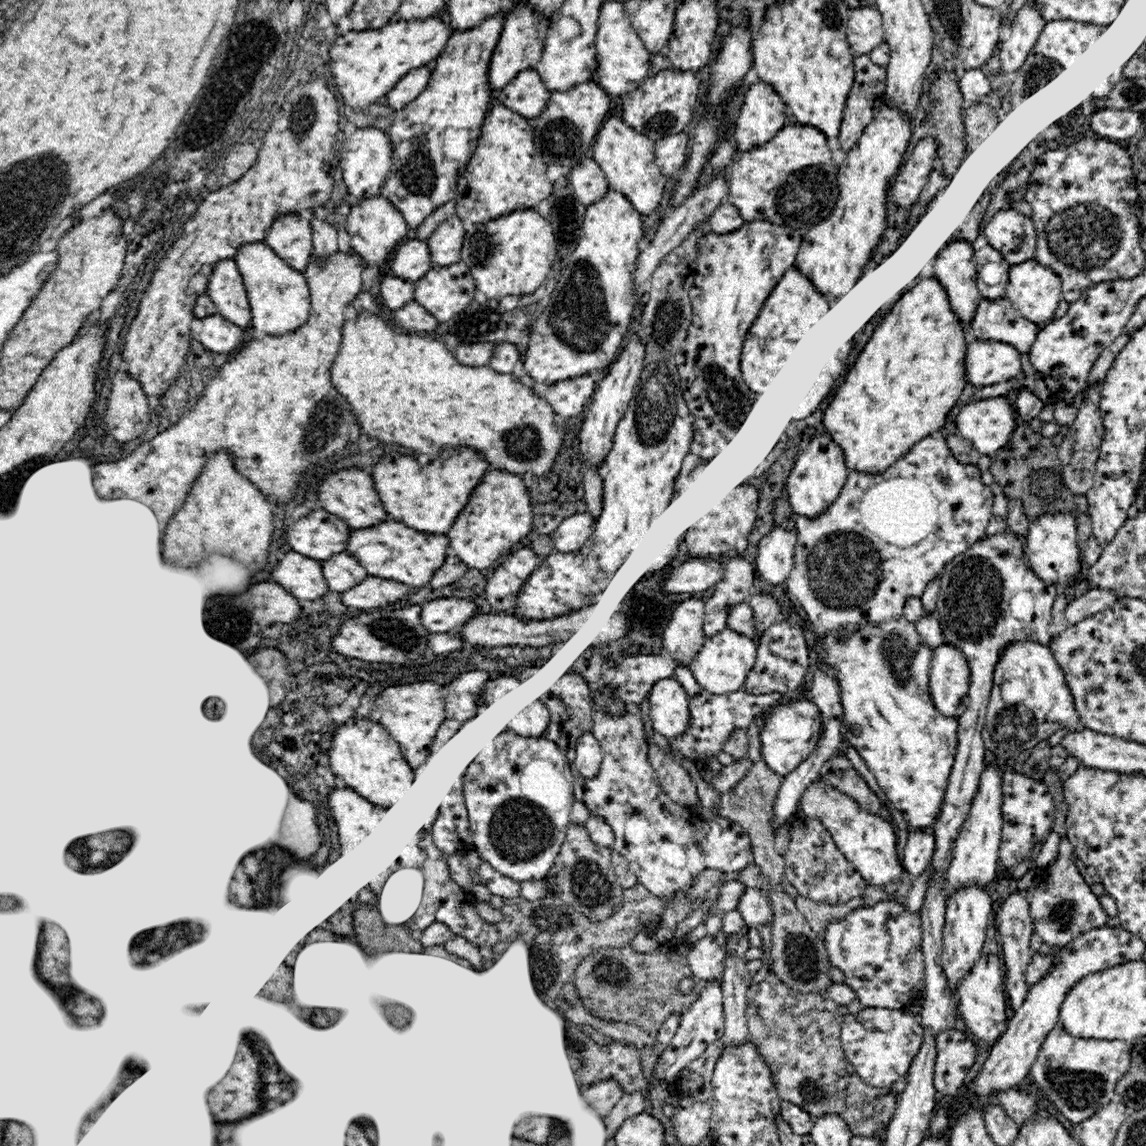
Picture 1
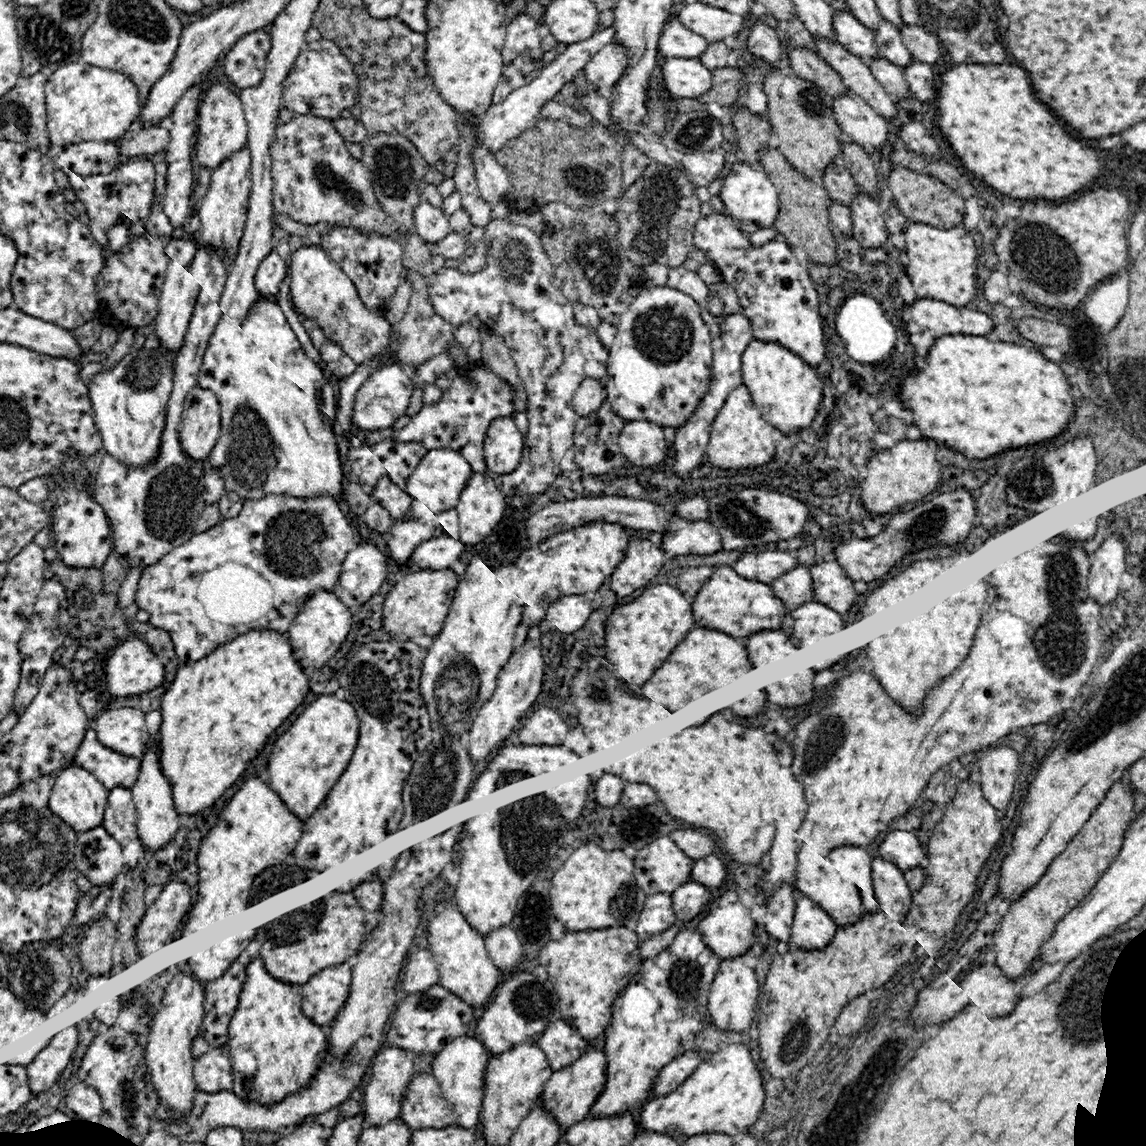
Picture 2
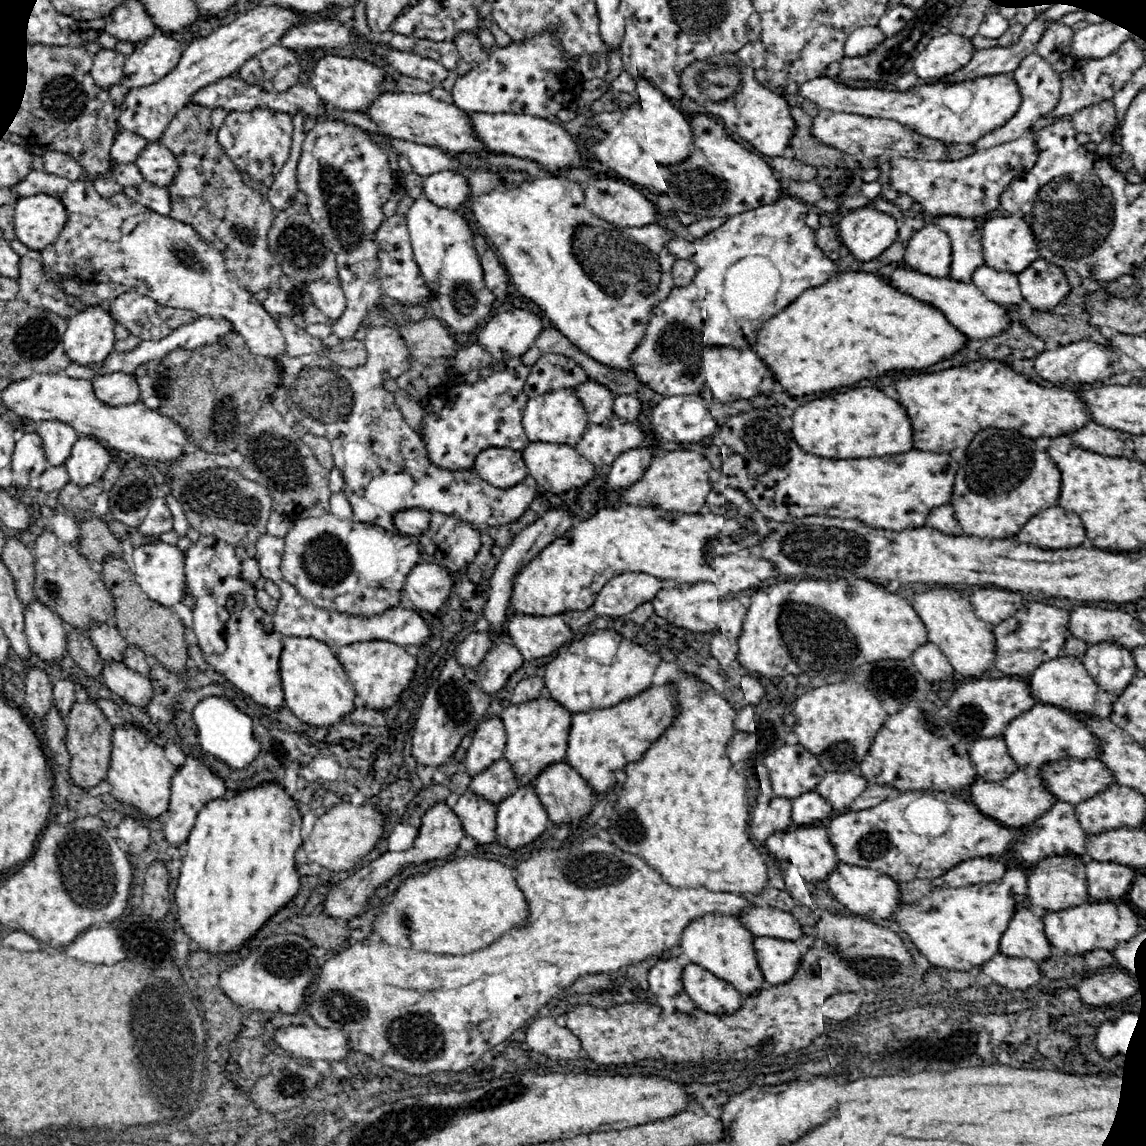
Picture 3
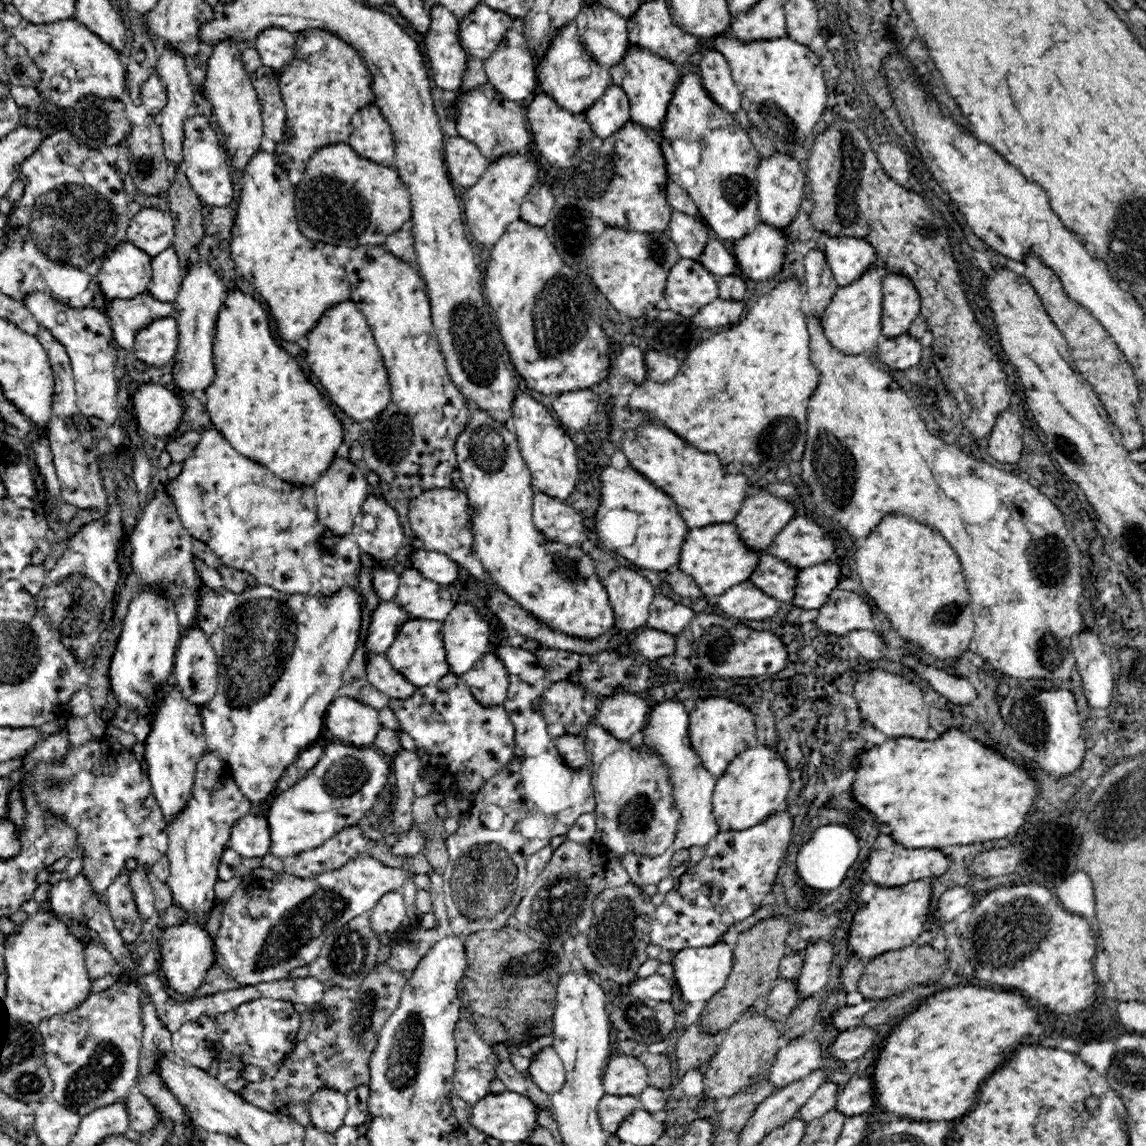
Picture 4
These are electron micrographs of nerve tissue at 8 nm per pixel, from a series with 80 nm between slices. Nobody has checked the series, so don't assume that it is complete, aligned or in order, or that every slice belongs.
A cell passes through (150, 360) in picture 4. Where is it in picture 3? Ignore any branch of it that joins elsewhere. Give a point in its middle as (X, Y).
(928, 252)

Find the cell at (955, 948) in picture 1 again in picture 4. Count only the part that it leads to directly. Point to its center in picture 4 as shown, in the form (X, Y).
(197, 838)

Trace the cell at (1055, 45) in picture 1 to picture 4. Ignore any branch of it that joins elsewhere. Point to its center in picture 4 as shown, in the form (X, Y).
(74, 63)

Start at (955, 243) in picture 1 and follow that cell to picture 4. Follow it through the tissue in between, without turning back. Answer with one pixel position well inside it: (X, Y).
(202, 294)

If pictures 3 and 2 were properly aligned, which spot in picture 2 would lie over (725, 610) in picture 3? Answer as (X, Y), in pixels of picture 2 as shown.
(537, 721)

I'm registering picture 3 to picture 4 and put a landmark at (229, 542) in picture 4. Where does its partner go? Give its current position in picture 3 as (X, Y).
(722, 248)

